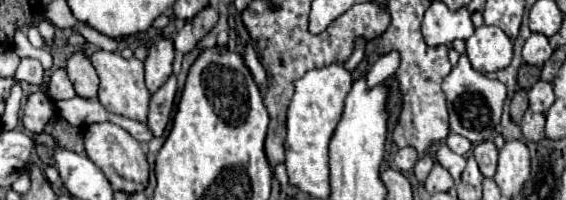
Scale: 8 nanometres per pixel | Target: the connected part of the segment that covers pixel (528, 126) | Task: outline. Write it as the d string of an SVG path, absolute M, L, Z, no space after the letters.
M525 111L521 129L527 141L541 141L545 137L545 115L543 113L533 113Z

